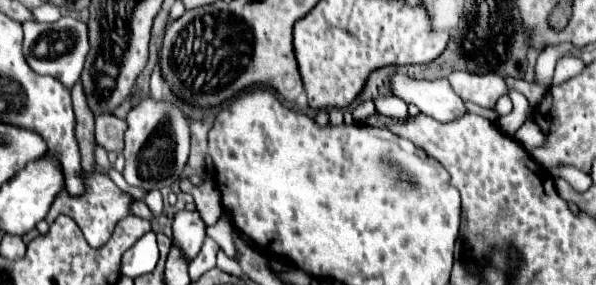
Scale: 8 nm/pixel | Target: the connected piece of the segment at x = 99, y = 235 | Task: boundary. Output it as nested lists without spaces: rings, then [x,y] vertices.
[[[93,172],[93,174],[89,174],[89,178],[83,178],[83,184],[85,184],[85,192],[83,192],[81,196],[71,196],[71,194],[67,192],[67,188],[61,188],[61,192],[59,192],[57,198],[53,200],[53,206],[49,208],[49,214],[47,214],[45,220],[47,220],[47,224],[51,224],[59,214],[71,216],[71,218],[79,224],[79,228],[81,228],[81,232],[85,234],[87,242],[89,242],[93,248],[99,248],[99,246],[103,246],[103,244],[109,240],[115,224],[117,224],[121,218],[133,214],[133,212],[129,210],[129,206],[131,206],[131,202],[135,202],[135,198],[133,198],[131,194],[119,190],[117,184],[115,184],[107,174]]]

